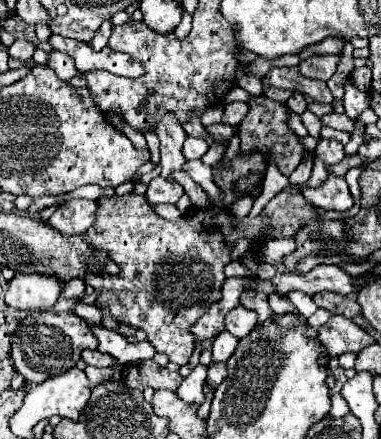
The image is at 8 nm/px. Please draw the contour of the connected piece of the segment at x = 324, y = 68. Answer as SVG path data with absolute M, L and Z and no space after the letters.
M313 55L299 63L299 73L303 73L309 79L329 81L337 69L337 63L339 55Z

